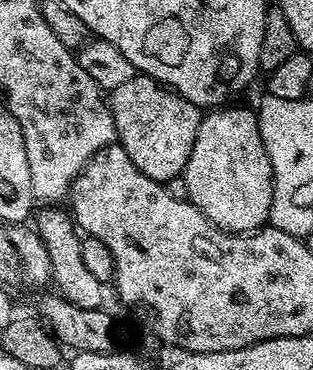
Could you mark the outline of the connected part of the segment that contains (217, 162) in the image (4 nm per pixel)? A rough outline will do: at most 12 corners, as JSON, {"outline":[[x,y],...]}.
{"outline":[[256,110],[204,116],[181,175],[217,228],[254,233],[273,171]]}

